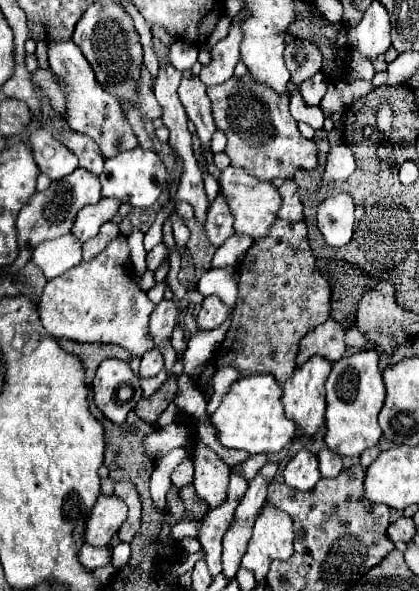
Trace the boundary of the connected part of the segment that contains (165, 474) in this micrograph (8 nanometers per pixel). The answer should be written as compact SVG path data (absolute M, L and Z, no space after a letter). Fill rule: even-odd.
M179 447L179 449L173 449L167 457L163 457L159 463L157 463L157 467L155 467L155 471L153 471L153 475L151 475L151 487L149 487L149 491L151 491L151 499L153 499L153 503L155 503L155 509L163 509L165 507L165 493L167 493L167 489L169 489L169 485L171 485L171 479L169 479L169 475L171 475L171 471L185 459L185 457L191 457L191 449L187 449L187 447Z

